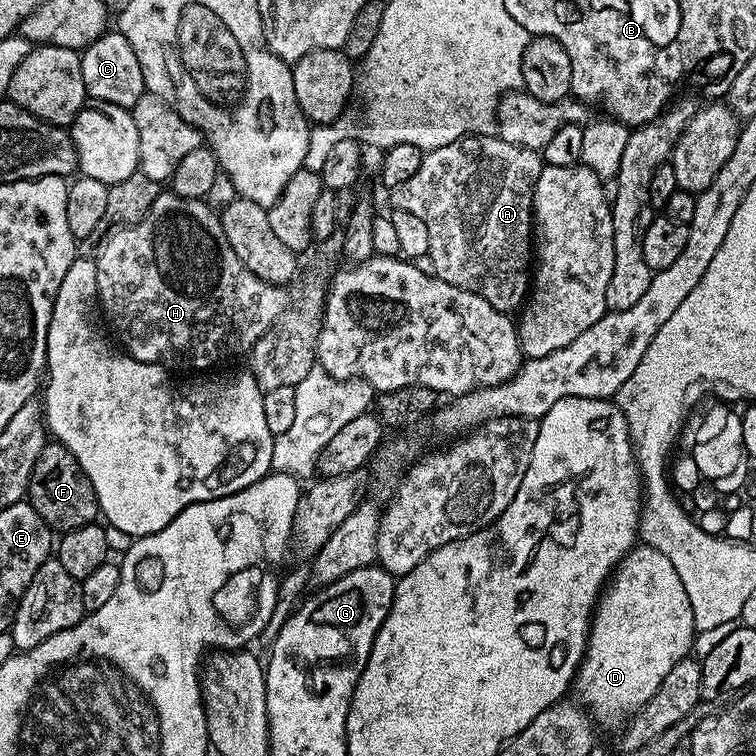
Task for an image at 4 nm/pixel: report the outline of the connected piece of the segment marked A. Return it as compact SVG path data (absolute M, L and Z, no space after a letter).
M473 134L471 136L461 136L459 140L450 142L446 146L438 146L424 152L422 166L418 166L418 171L406 182L402 182L402 186L398 186L391 193L393 205L402 210L410 210L410 214L416 215L417 218L422 218L423 224L426 225L426 234L430 236L430 246L428 247L430 261L432 260L430 268L438 278L442 278L462 290L477 292L482 298L486 298L486 302L490 302L490 306L494 306L499 312L512 314L525 303L526 297L530 292L530 265L534 260L532 195L534 194L534 186L538 182L538 174L544 169L544 165L541 153L537 149L519 148L510 142L500 139L499 135L478 136Z

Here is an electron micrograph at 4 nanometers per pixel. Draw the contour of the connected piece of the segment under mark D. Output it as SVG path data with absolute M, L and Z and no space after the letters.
M649 544L632 547L596 601L596 611L592 613L592 624L588 627L588 645L574 681L575 699L601 729L619 729L654 698L658 686L662 686L662 678L686 659L691 653L688 651L692 648L692 639L697 636L690 600L686 598L682 580L670 560Z

